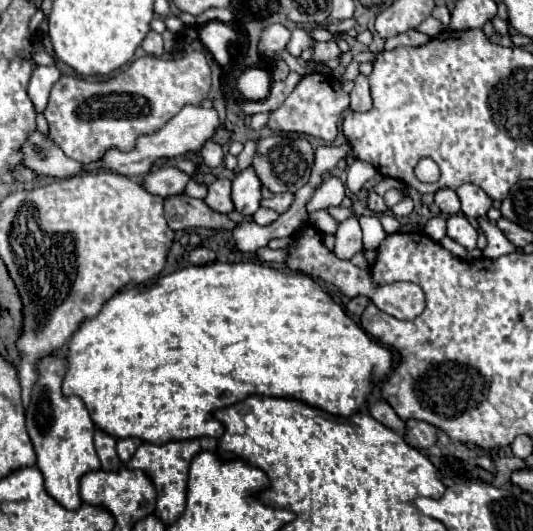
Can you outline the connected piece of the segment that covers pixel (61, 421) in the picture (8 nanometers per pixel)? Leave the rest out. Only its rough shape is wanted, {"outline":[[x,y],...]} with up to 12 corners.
{"outline":[[48,356],[26,410],[44,488],[78,510],[100,470],[94,424],[62,396],[66,360]]}

